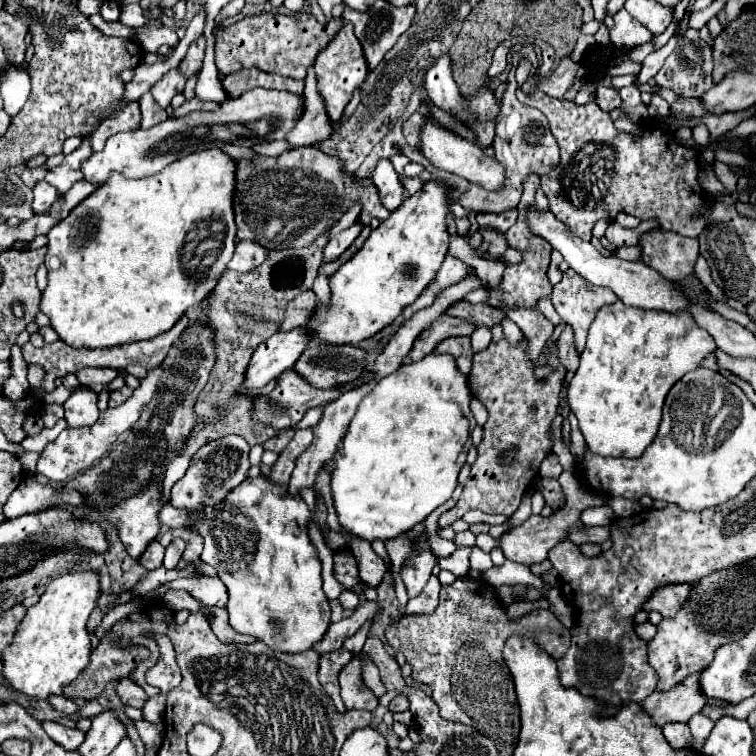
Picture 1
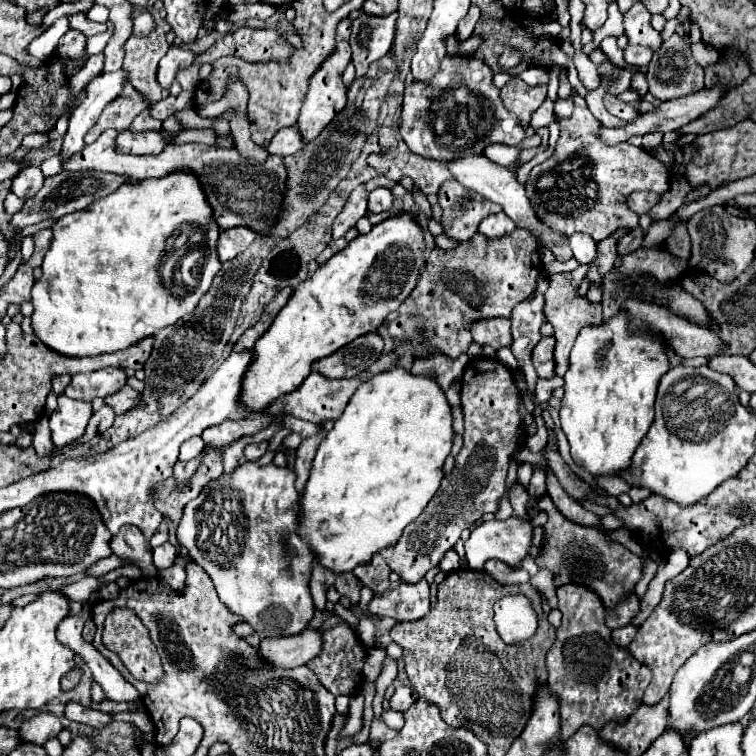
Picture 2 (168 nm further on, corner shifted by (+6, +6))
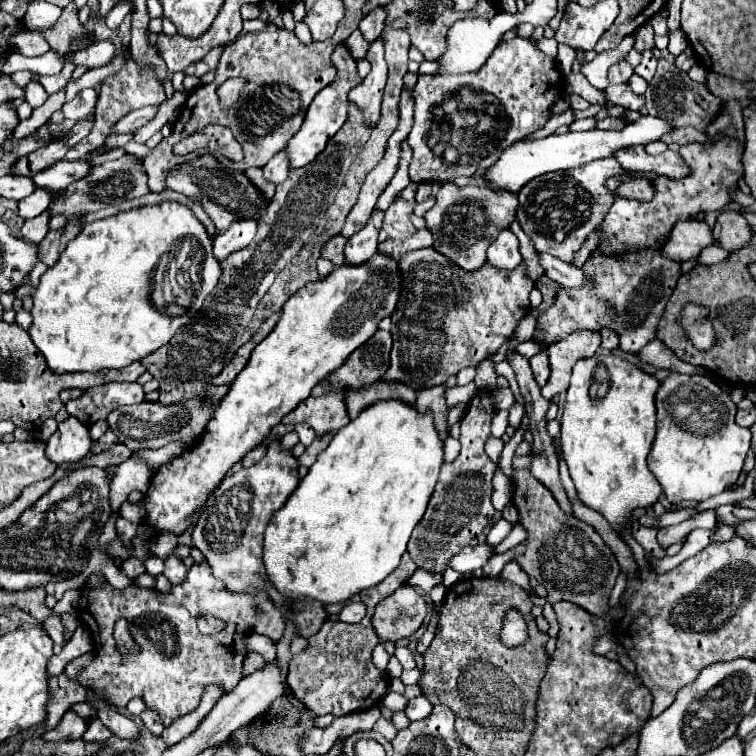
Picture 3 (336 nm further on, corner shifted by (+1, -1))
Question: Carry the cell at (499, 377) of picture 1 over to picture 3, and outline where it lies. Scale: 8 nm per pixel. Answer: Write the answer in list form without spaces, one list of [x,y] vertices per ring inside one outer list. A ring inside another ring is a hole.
[[[482,389],[474,395],[460,421],[462,451],[454,463],[444,463],[430,505],[408,541],[408,553],[420,569],[444,573],[448,561],[468,547],[474,537],[480,537],[482,531],[492,523],[496,513],[492,505],[492,477],[496,463],[486,455],[484,445],[490,439],[490,423],[494,413],[494,395],[492,391]]]

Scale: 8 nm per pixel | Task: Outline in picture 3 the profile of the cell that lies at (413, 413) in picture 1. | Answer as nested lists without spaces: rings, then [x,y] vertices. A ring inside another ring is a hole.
[[[400,399],[368,405],[354,421],[336,433],[286,505],[272,515],[264,533],[264,565],[268,579],[286,597],[314,597],[322,603],[338,603],[362,589],[378,585],[398,567],[410,533],[422,519],[434,493],[442,465],[444,441],[438,435],[430,411],[418,413],[414,405]]]

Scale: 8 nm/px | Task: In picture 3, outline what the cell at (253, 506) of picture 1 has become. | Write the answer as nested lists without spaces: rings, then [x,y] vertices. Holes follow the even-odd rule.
[[[274,441],[268,445],[268,453],[262,461],[224,477],[218,489],[208,497],[202,515],[192,531],[192,545],[204,553],[212,575],[220,579],[226,589],[264,591],[284,615],[290,615],[292,601],[284,597],[266,577],[262,561],[264,529],[268,527],[270,517],[288,501],[298,485],[300,479],[296,459],[290,451],[282,451],[278,441]]]

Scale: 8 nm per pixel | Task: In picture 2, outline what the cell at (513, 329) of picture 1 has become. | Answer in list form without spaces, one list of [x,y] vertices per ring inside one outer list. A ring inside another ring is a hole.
[[[501,348],[496,352],[496,357],[498,358],[502,364],[507,366],[512,372],[515,371],[519,364],[516,358],[513,356],[511,352],[511,348]]]

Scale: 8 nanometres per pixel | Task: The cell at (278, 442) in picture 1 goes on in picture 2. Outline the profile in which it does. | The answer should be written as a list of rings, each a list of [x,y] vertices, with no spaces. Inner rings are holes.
[[[261,442],[261,444],[251,444],[251,446],[245,446],[245,458],[247,460],[257,460],[261,458],[269,448],[269,442]]]

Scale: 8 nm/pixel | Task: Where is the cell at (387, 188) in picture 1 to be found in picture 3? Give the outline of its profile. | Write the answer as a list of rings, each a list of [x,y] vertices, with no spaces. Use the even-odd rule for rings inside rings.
[[[374,211],[372,217],[368,219],[368,223],[358,231],[354,233],[348,243],[346,243],[346,263],[352,263],[352,265],[360,265],[364,261],[368,261],[374,253],[376,253],[376,247],[378,247],[378,233],[382,229],[382,221],[384,221],[384,211]]]

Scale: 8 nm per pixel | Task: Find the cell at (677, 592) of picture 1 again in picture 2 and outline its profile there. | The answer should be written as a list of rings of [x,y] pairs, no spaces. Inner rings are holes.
[[[547,494],[539,498],[539,510],[547,514],[547,522],[543,524],[543,544],[541,554],[535,558],[539,568],[549,568],[555,576],[555,588],[563,584],[579,584],[591,588],[603,602],[605,608],[613,608],[621,596],[625,598],[641,578],[643,560],[631,554],[623,544],[609,540],[601,530],[579,526],[569,522],[551,502]]]

